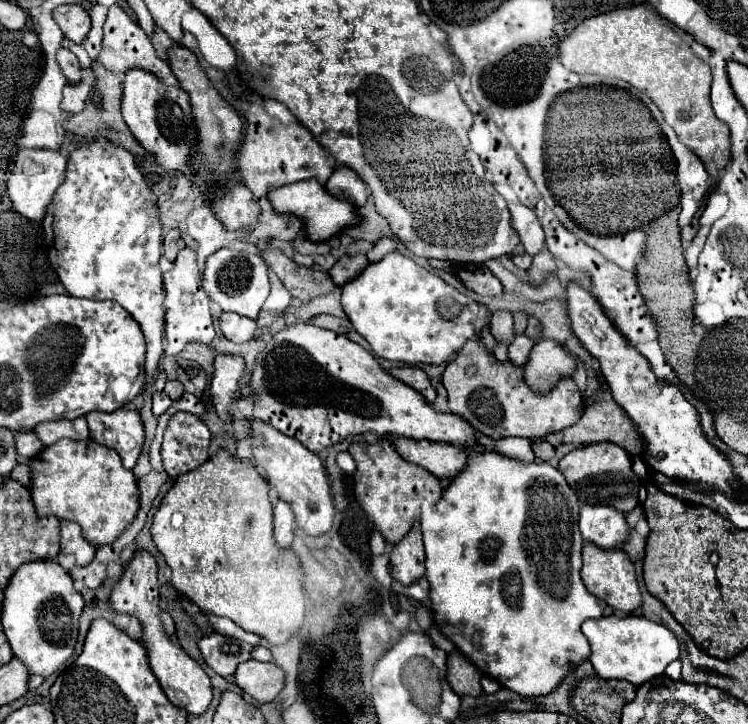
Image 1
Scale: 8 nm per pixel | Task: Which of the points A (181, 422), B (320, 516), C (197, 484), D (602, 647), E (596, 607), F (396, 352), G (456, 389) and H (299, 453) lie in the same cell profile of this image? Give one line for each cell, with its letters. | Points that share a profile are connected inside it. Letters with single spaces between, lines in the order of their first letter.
A
B H
C
D
E
F
G

